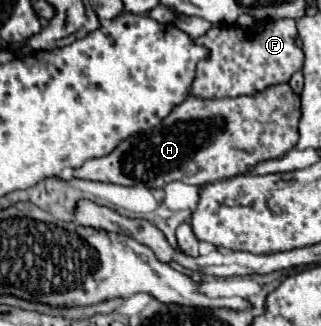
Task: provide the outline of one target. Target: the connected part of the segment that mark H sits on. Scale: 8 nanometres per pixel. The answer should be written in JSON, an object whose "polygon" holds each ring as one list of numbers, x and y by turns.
{"polygon":[[274,84,250,96,222,98,222,100,202,100,190,96,180,106,176,106,174,112,162,120,162,124,154,126,150,132,130,136,108,156,86,160,82,168,74,170,74,176,86,180,98,180,98,182,112,182,120,186,164,188,174,180,186,180,186,184,204,186,206,182,218,182,218,180,246,174,258,162,282,158,298,142,300,116,302,116,300,94,296,94,290,88,290,84]]}

